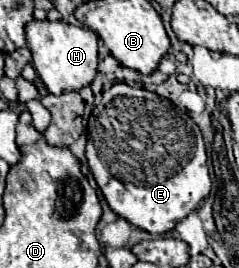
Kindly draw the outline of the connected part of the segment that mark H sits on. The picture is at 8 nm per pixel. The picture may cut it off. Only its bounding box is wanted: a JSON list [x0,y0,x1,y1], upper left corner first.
[26,20,98,94]

